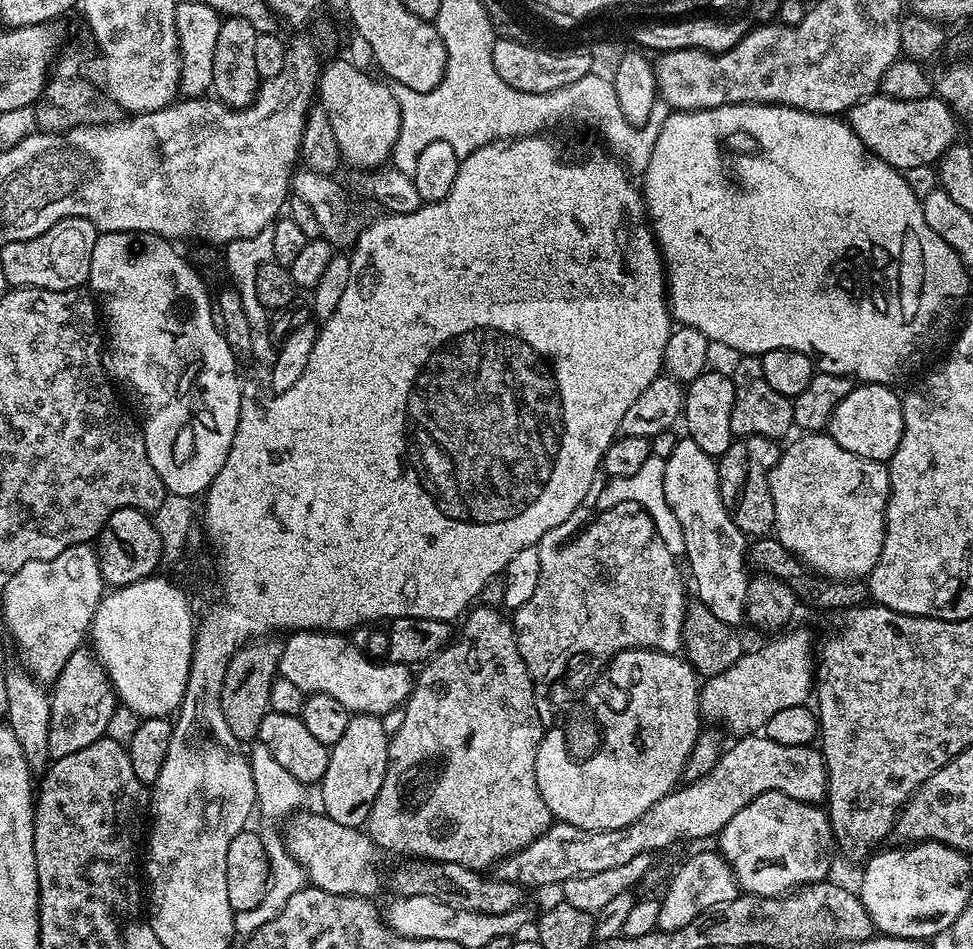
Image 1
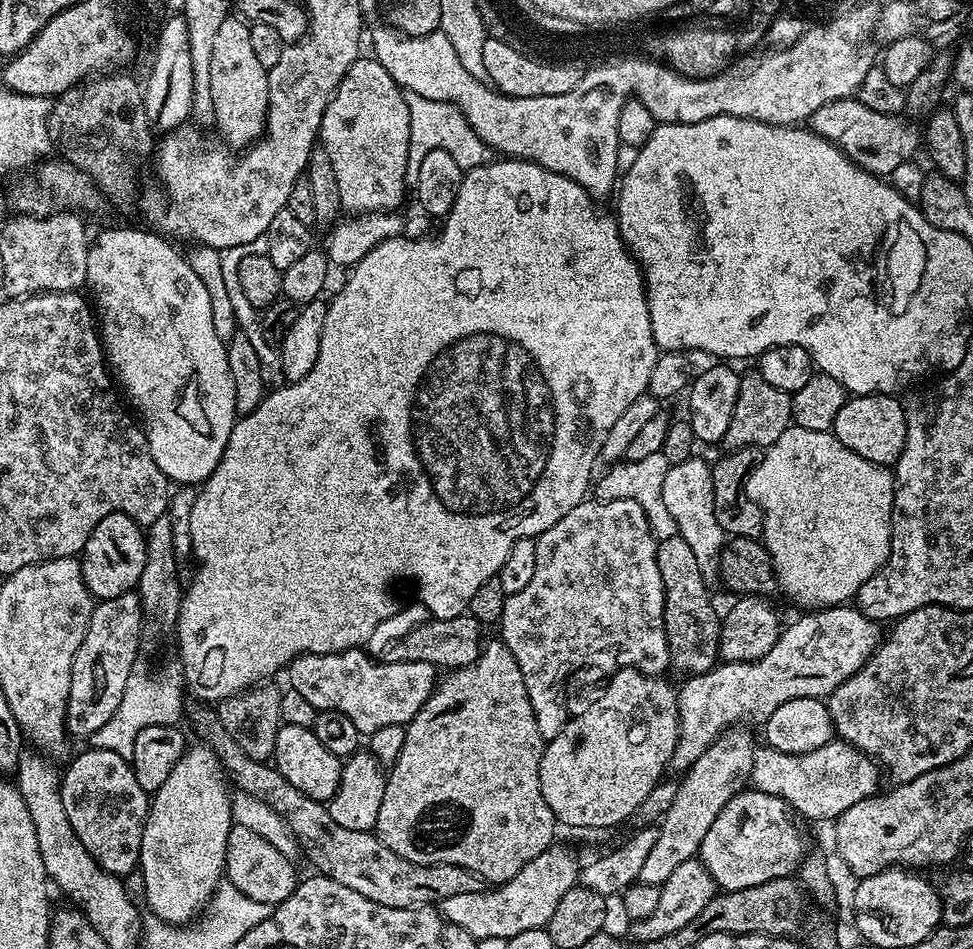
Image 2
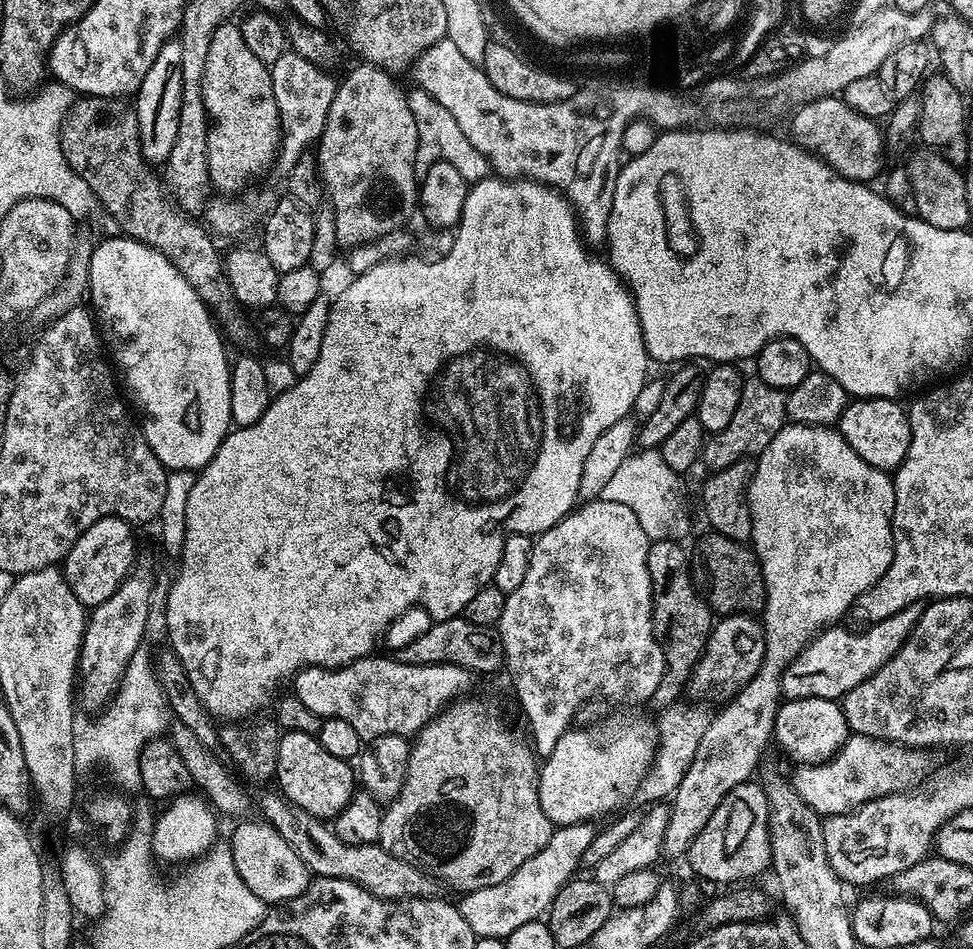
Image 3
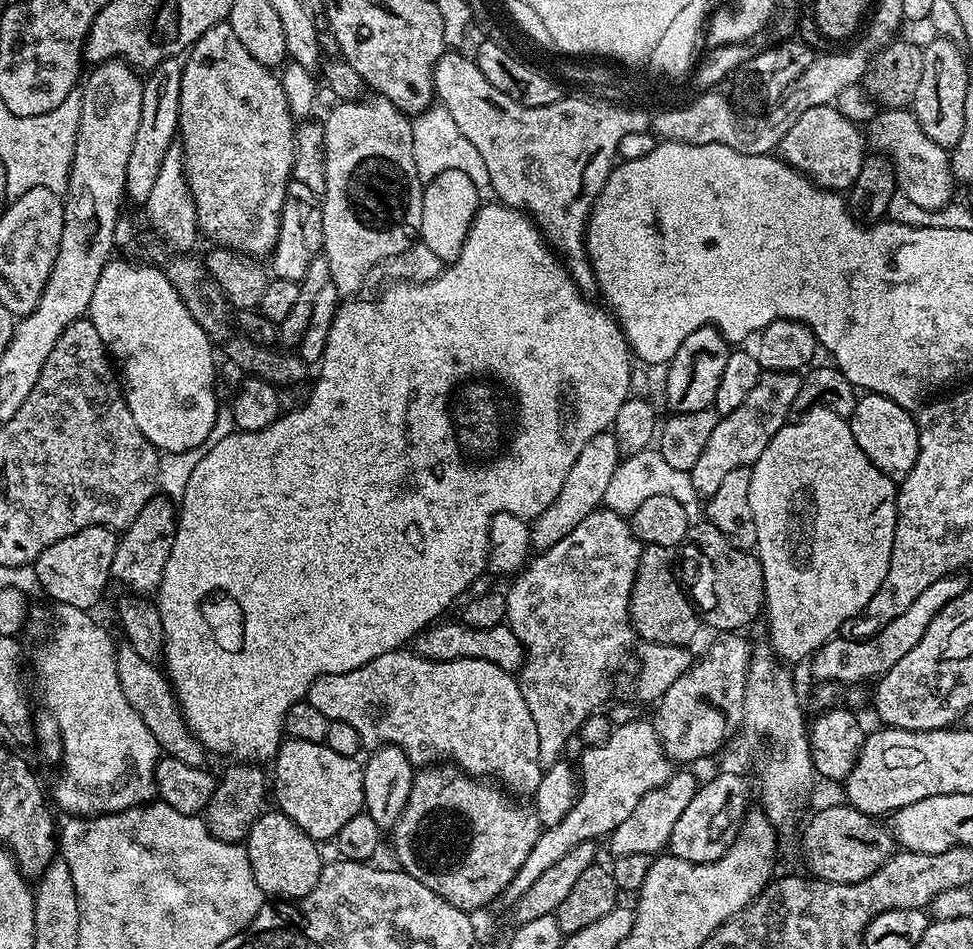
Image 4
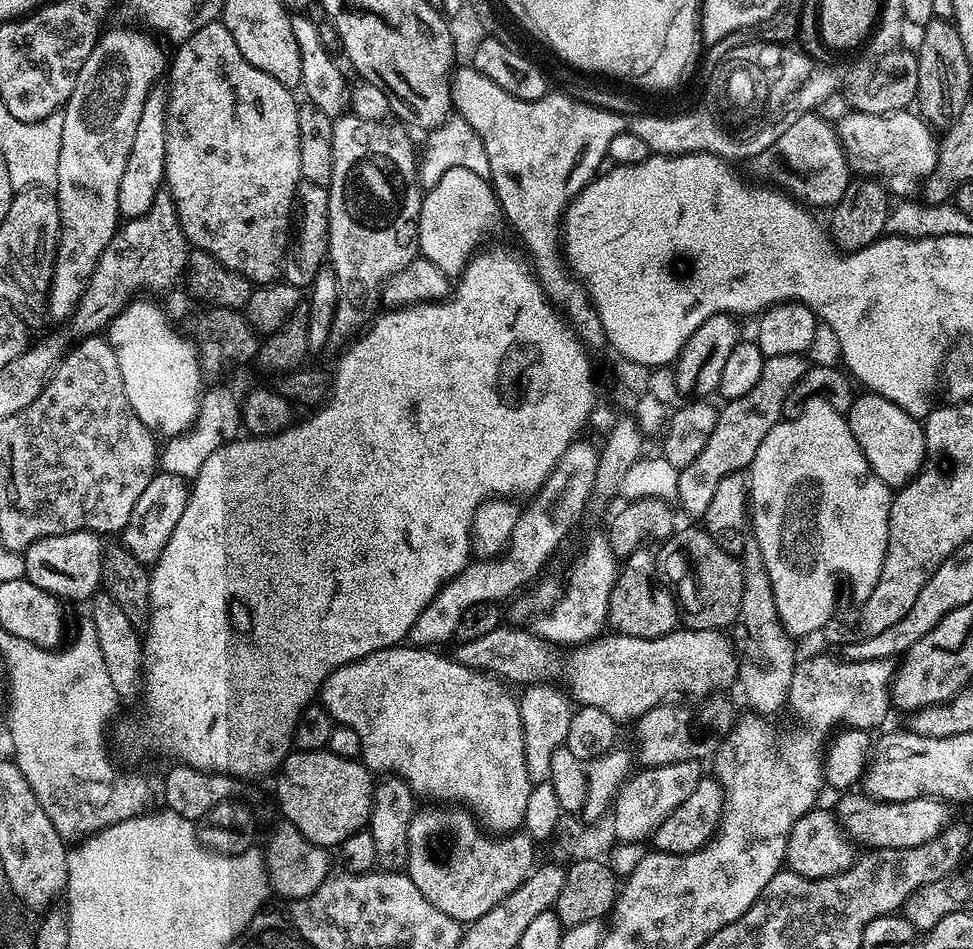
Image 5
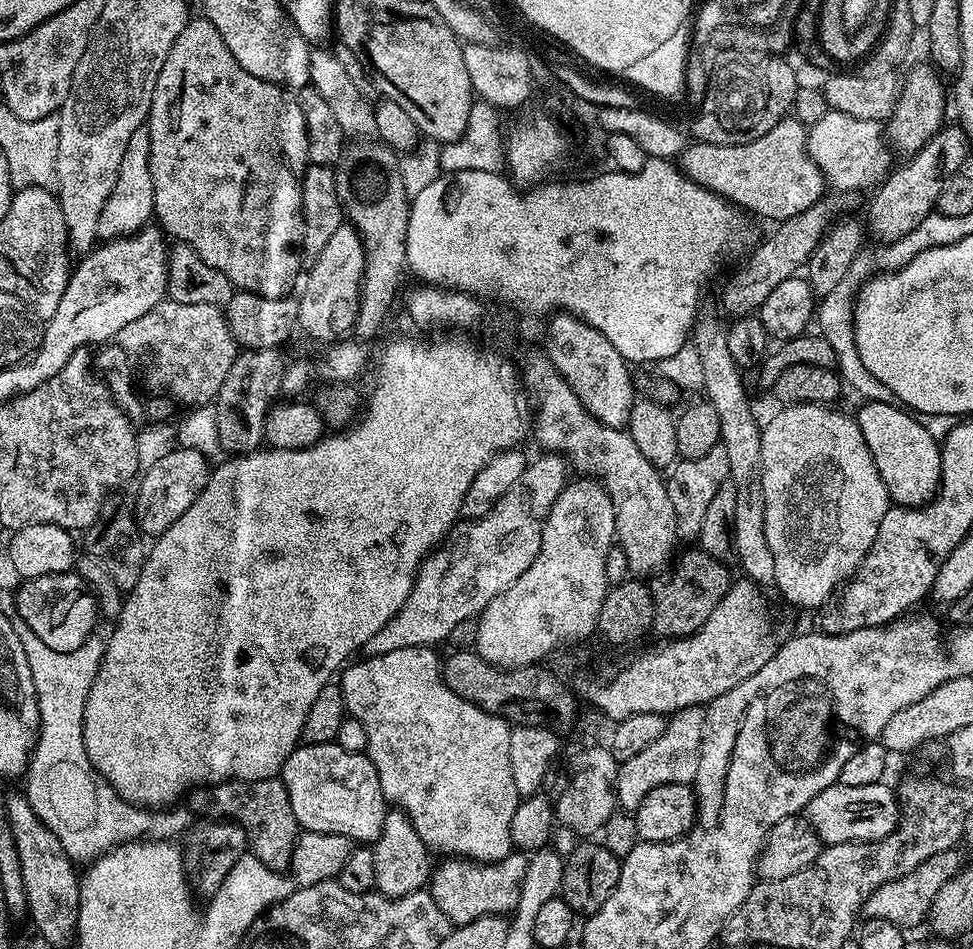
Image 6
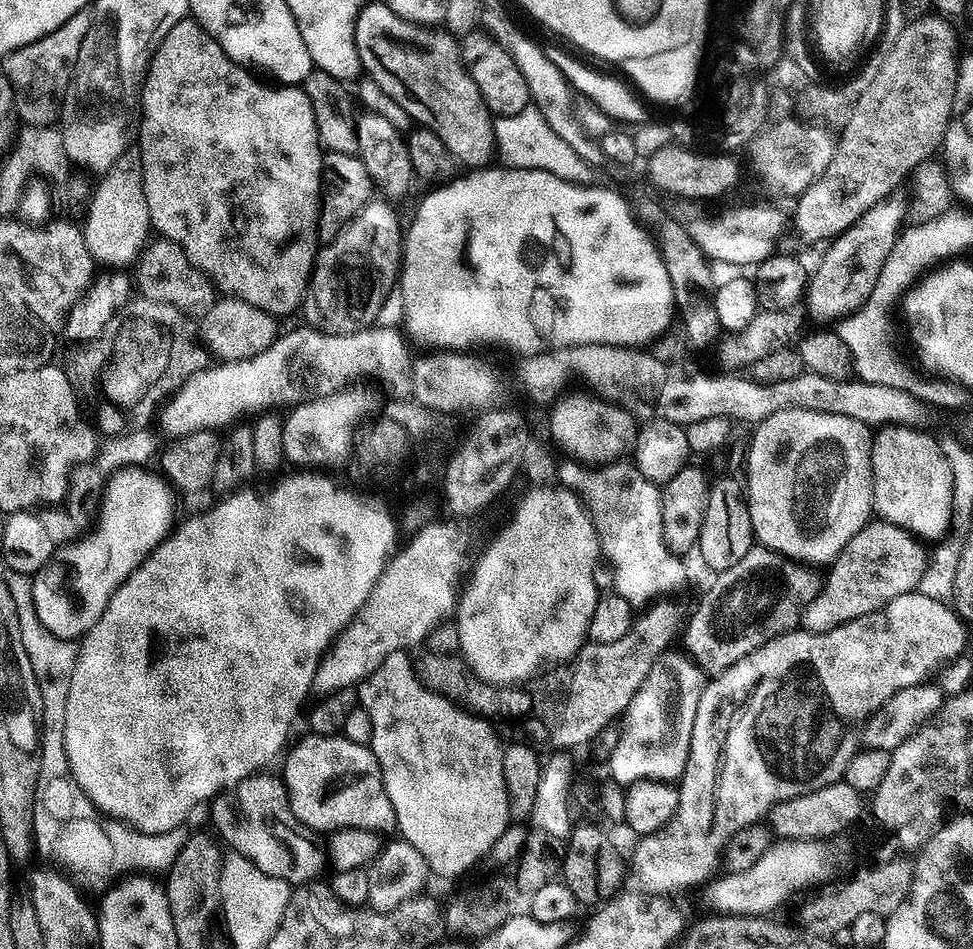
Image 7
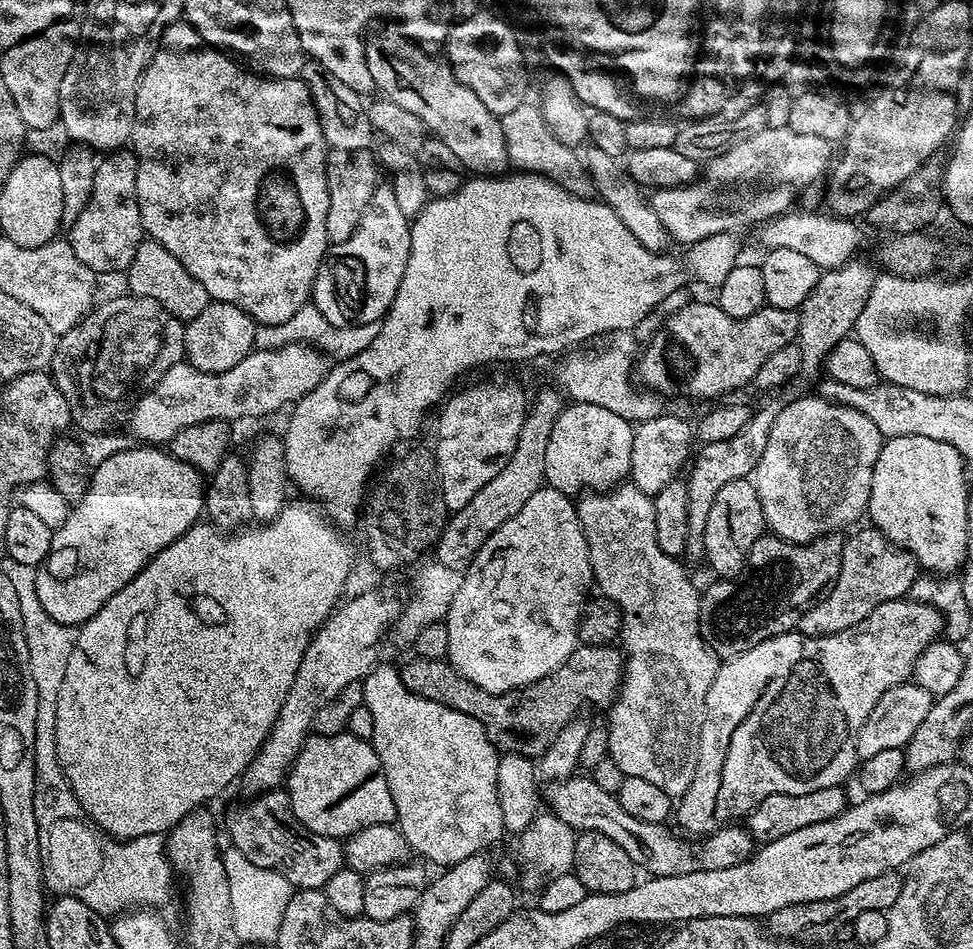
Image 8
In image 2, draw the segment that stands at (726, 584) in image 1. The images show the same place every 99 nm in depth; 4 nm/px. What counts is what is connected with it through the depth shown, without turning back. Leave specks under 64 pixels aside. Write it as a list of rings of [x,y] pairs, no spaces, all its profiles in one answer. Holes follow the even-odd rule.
[[[693,458],[671,465],[666,482],[662,482],[662,502],[666,502],[666,510],[670,510],[670,518],[674,518],[677,533],[686,538],[690,550],[694,550],[702,578],[705,582],[715,581],[720,570],[720,551],[725,546],[726,534],[722,526],[718,526],[718,518],[714,518],[714,482],[709,461]]]

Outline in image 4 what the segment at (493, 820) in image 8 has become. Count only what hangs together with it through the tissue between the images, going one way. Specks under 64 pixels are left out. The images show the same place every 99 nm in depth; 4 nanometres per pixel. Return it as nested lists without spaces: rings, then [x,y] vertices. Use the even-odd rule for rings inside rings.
[[[397,650],[366,662],[366,666],[358,666],[358,670],[318,678],[310,686],[306,699],[310,706],[322,710],[328,720],[350,722],[358,730],[365,749],[392,744],[404,751],[413,766],[448,761],[473,778],[491,778],[505,793],[516,798],[535,797],[538,782],[544,777],[538,758],[538,729],[534,727],[526,698],[522,698],[519,679],[502,670],[502,666],[494,666],[494,662],[478,658],[427,660],[415,651]]]

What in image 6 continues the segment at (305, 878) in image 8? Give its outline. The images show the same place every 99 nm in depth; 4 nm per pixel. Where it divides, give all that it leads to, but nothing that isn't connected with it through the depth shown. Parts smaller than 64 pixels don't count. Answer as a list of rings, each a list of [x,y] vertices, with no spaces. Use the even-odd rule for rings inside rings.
[[[283,779],[271,780],[224,780],[220,784],[210,784],[202,788],[193,788],[190,793],[190,808],[197,817],[209,820],[232,820],[242,830],[248,839],[248,852],[258,858],[270,870],[287,873],[292,867],[292,855],[298,835],[298,825],[294,818],[294,810],[290,810],[290,794],[286,794]]]

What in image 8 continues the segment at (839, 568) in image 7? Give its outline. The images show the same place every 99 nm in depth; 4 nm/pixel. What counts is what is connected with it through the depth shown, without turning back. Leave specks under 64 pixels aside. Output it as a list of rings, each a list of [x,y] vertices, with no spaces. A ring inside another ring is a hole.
[[[875,526],[867,527],[857,527],[857,532],[845,539],[836,579],[822,598],[817,599],[802,614],[798,630],[803,636],[829,636],[842,630],[850,630],[850,626],[862,622],[862,618],[882,606],[882,602],[907,597],[911,584],[918,575],[916,558],[906,549],[898,547],[893,540],[887,540]]]

